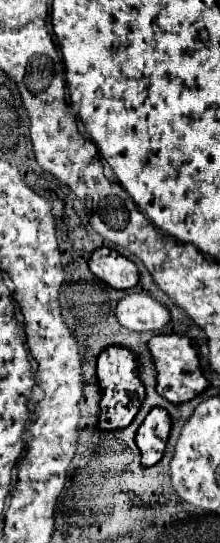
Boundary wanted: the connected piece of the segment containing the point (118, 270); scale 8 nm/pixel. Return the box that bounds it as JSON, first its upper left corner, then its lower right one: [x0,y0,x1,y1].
[88,249,140,289]

